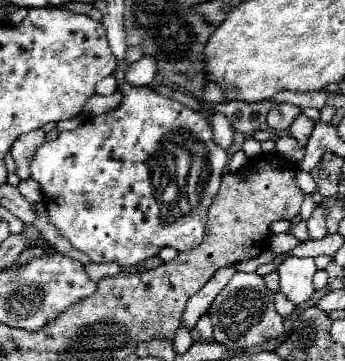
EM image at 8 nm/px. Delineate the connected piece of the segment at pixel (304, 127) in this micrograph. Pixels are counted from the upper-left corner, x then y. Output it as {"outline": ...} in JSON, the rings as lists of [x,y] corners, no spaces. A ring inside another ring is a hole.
{"outline":[[[299,114],[299,118],[295,118],[289,130],[291,130],[291,136],[297,138],[305,146],[309,140],[309,134],[313,132],[313,120],[309,120],[305,114]]]}

